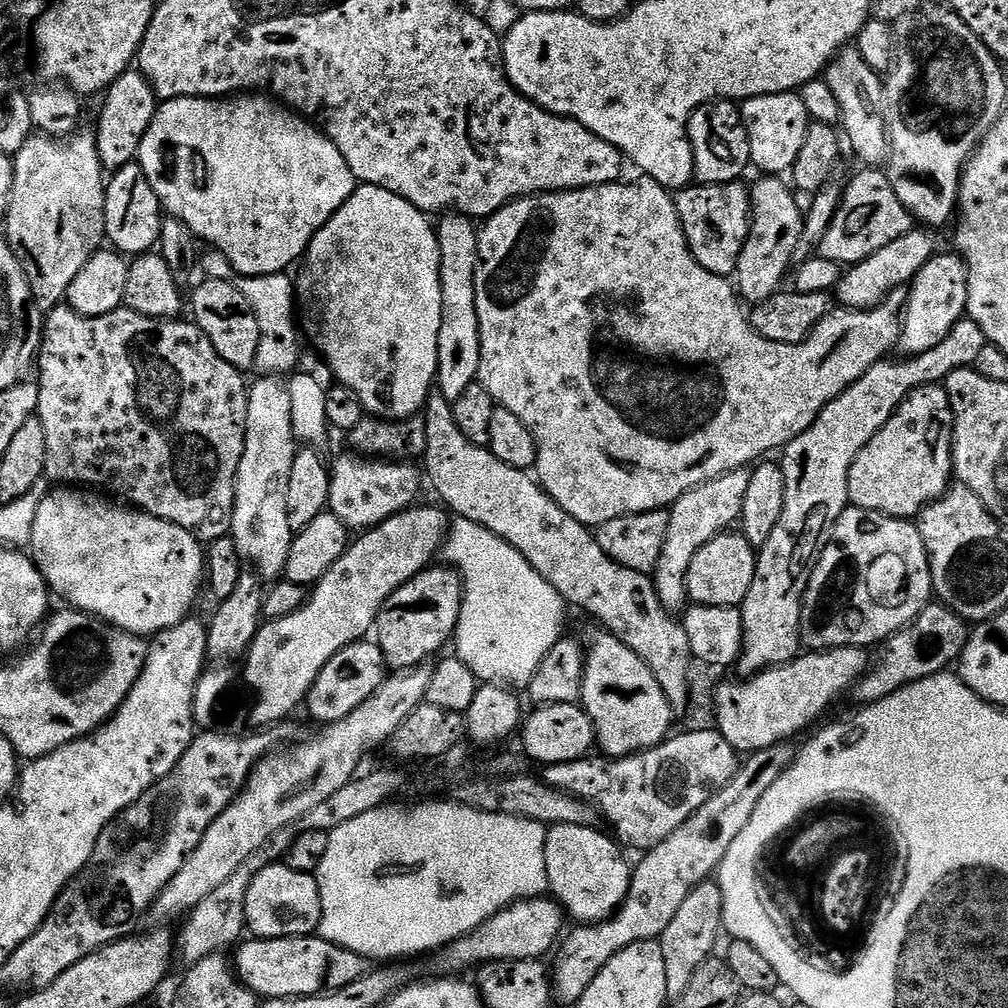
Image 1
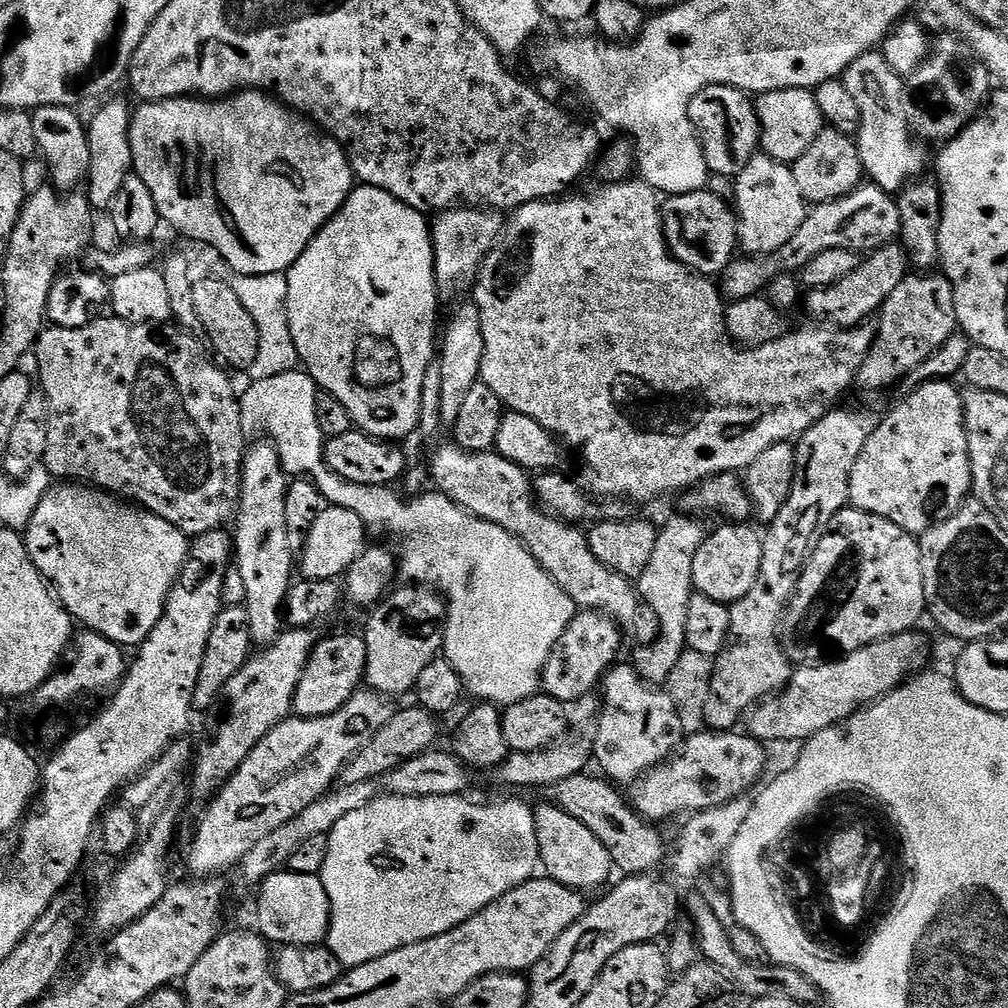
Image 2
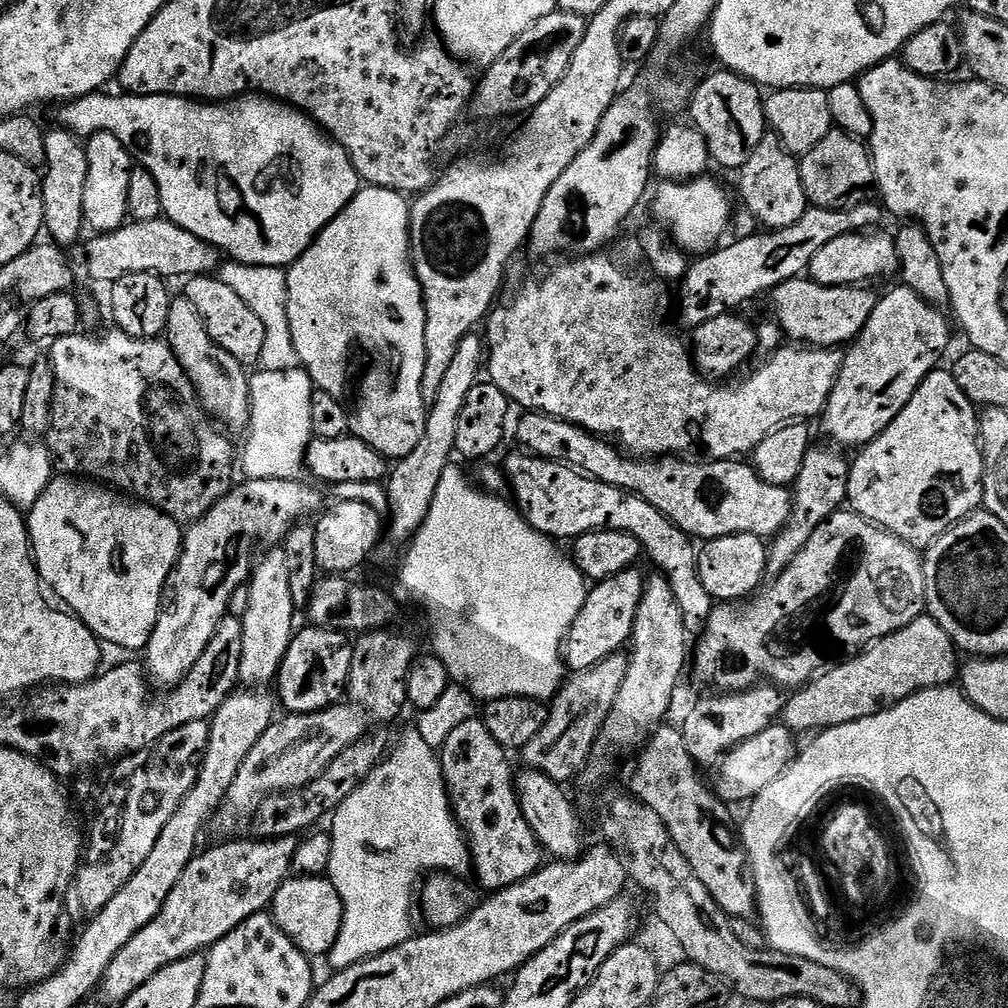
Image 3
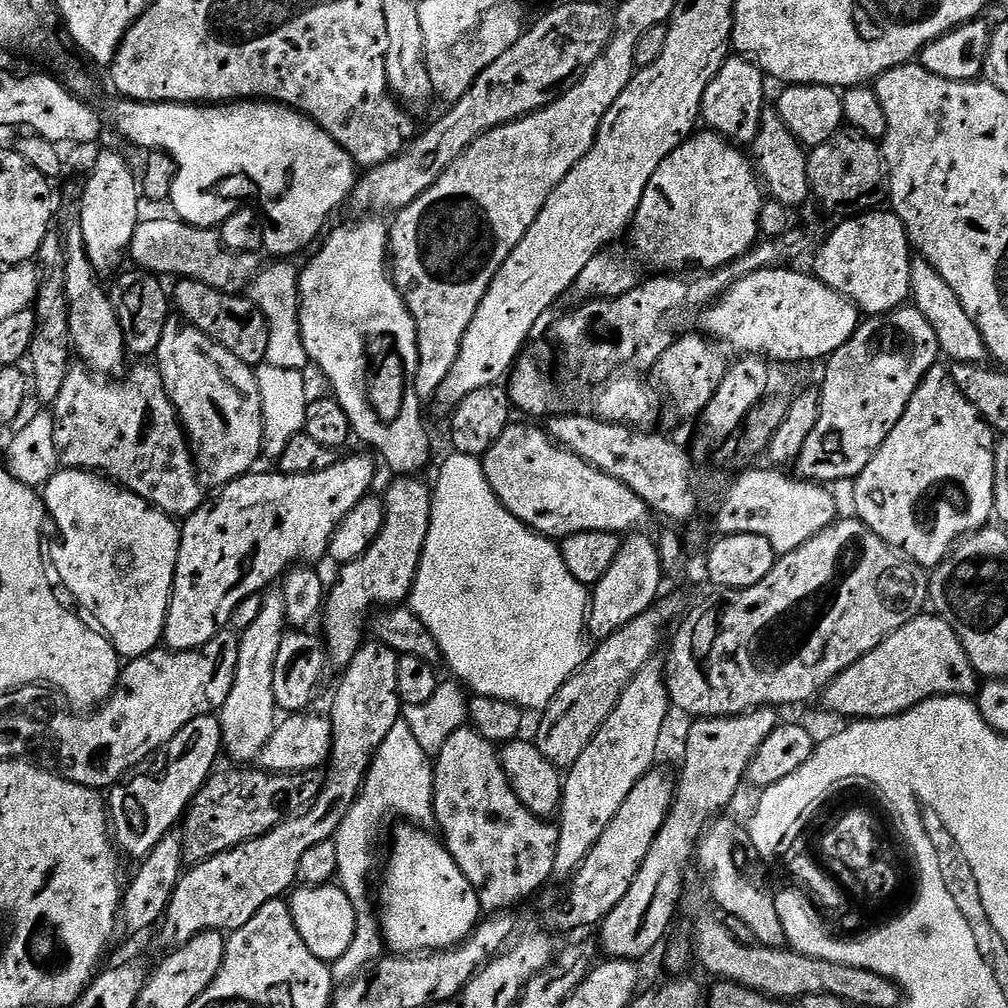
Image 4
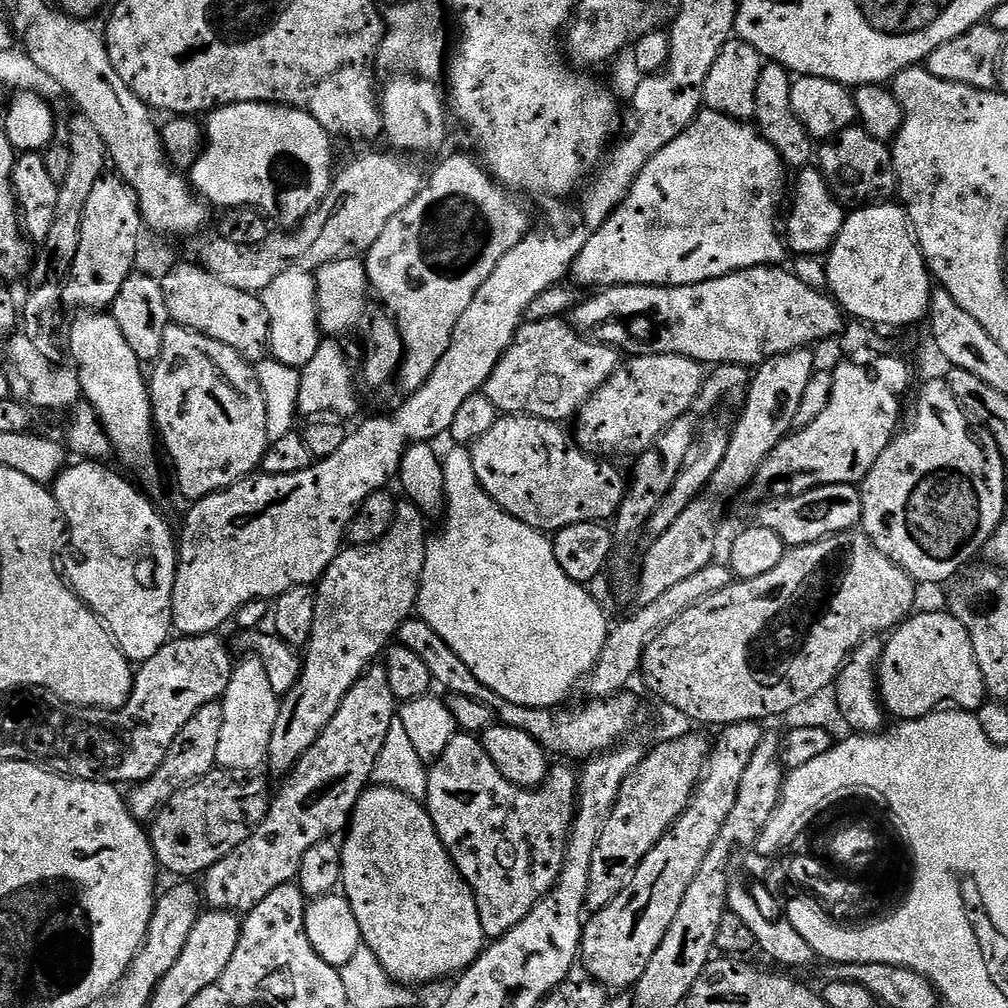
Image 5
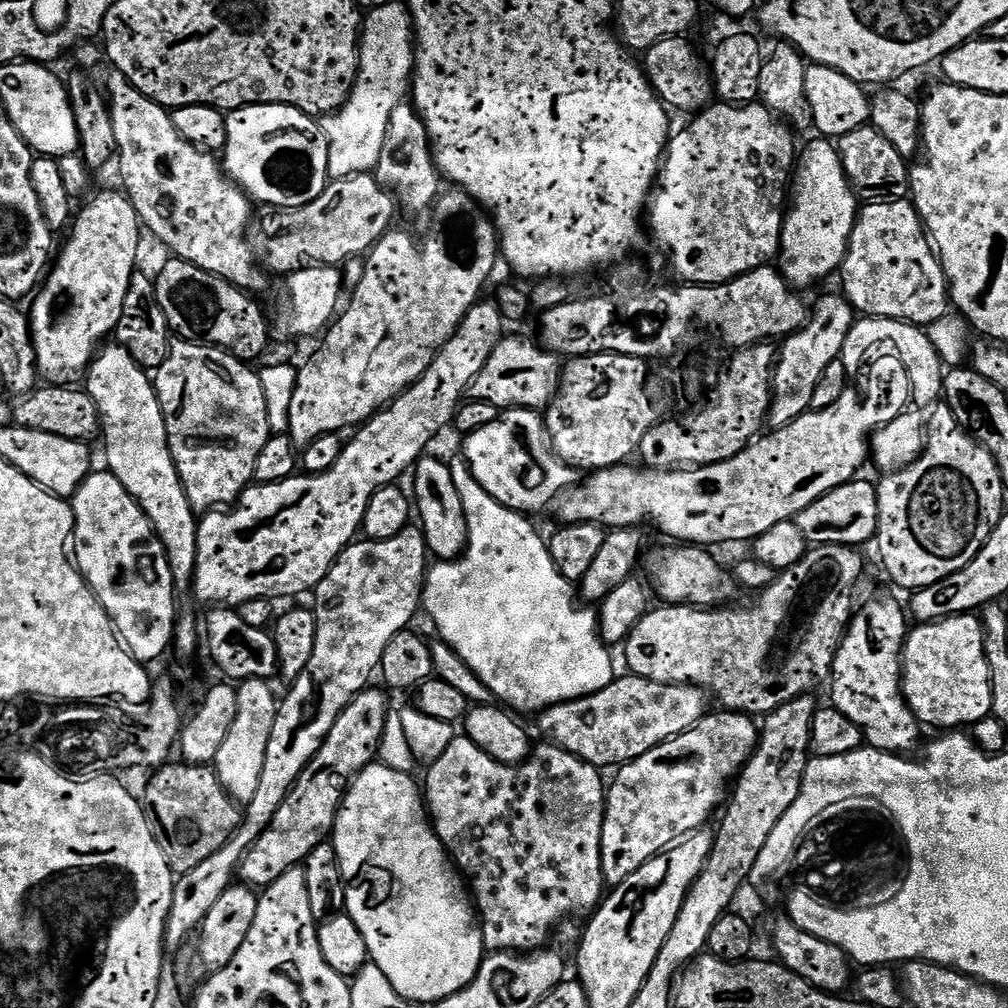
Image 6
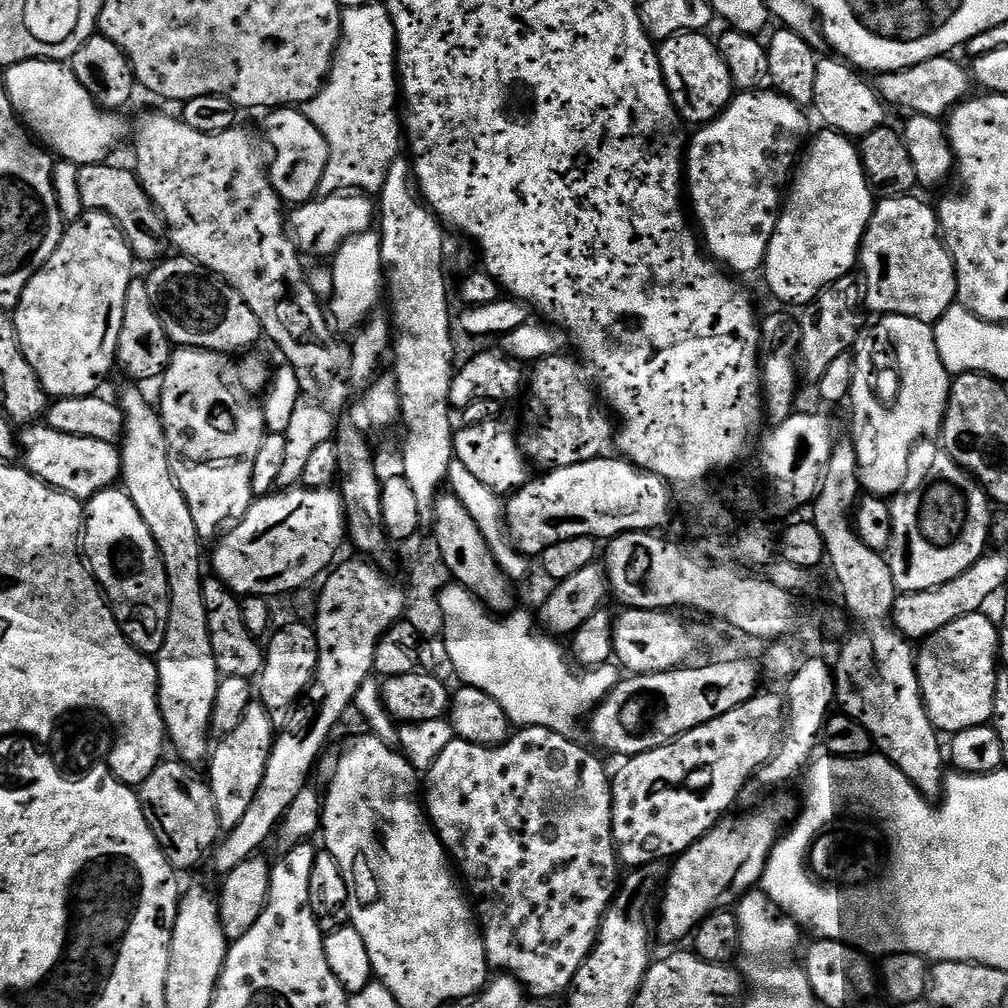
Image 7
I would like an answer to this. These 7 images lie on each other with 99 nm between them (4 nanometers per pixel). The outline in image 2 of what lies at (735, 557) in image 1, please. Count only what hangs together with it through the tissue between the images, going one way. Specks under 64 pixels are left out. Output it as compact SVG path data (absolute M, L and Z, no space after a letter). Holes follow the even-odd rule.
M724 522L717 532L709 531L702 546L694 554L692 587L699 595L716 600L719 604L731 606L738 598L750 594L754 578L758 578L758 566L762 566L761 533L755 532L744 522Z

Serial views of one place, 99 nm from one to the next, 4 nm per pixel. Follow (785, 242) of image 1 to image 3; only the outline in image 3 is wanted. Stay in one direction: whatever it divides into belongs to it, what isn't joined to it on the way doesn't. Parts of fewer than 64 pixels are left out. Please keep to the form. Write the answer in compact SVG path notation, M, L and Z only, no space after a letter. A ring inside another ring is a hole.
M765 134L758 142L758 150L746 158L739 168L740 196L754 219L768 230L794 226L810 207L806 190L802 190L802 174L797 157L784 149L784 143L774 134Z

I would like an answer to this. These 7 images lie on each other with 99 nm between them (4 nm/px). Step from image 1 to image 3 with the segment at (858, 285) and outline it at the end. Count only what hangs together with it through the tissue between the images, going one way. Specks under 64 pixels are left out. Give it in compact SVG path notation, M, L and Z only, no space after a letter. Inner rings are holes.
M797 278L795 280L787 280L772 289L770 299L772 299L772 308L774 318L781 324L785 337L789 341L799 342L804 346L814 348L830 348L839 349L839 344L843 346L851 345L856 339L858 333L866 326L866 322L870 318L870 314L874 314L874 306L876 305L877 293L871 292L868 286L853 286L843 284L842 286L825 286L814 282L811 278Z

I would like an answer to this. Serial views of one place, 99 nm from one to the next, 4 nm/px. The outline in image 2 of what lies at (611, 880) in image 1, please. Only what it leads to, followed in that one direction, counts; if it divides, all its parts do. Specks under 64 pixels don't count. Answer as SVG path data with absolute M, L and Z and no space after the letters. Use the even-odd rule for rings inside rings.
M551 802L536 804L532 817L536 831L536 850L539 863L546 871L547 879L556 880L562 886L574 888L581 894L589 894L595 888L603 889L609 883L608 875L614 872L614 865L606 846L594 838L578 818L570 818L566 810Z

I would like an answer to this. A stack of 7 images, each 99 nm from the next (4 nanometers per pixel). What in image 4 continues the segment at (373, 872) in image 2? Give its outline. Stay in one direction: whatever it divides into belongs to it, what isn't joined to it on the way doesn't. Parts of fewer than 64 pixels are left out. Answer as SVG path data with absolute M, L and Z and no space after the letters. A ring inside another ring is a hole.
M404 719L394 722L390 734L386 734L382 746L372 758L368 777L364 779L364 784L360 788L359 798L354 802L350 814L346 814L334 837L338 850L338 884L344 889L356 911L354 940L347 947L346 954L342 954L342 958L331 961L330 964L332 978L337 985L348 983L352 977L371 968L385 955L384 933L380 931L374 904L372 912L372 904L368 901L368 879L372 876L372 863L376 860L372 851L376 848L380 827L387 816L400 816L396 818L403 818L417 826L428 826L433 823L433 775L433 761L424 753L422 746L418 746L410 726L406 726Z

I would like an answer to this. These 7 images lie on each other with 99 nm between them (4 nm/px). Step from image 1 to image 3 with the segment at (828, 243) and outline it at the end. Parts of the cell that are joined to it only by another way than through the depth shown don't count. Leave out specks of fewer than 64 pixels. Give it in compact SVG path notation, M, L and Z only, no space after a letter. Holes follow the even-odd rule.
M865 202L853 208L810 206L794 226L760 230L757 236L744 236L733 244L725 243L693 259L696 261L689 266L688 272L686 268L678 284L680 296L684 299L684 320L689 329L695 330L702 322L710 322L710 318L735 313L743 304L758 299L763 292L764 295L771 293L782 282L803 277L814 254L818 254L826 242L834 242L834 238L842 238L842 234L875 229L886 212L879 203L872 203Z

